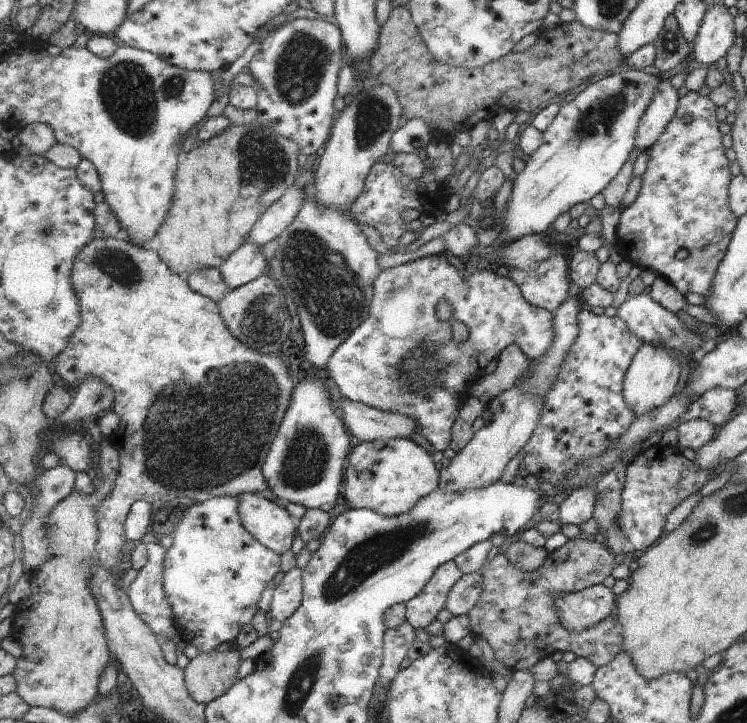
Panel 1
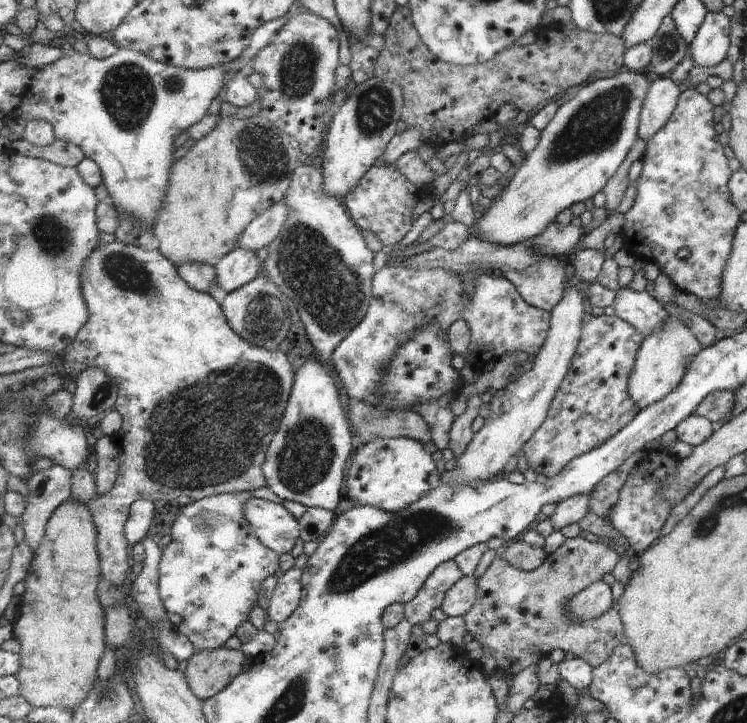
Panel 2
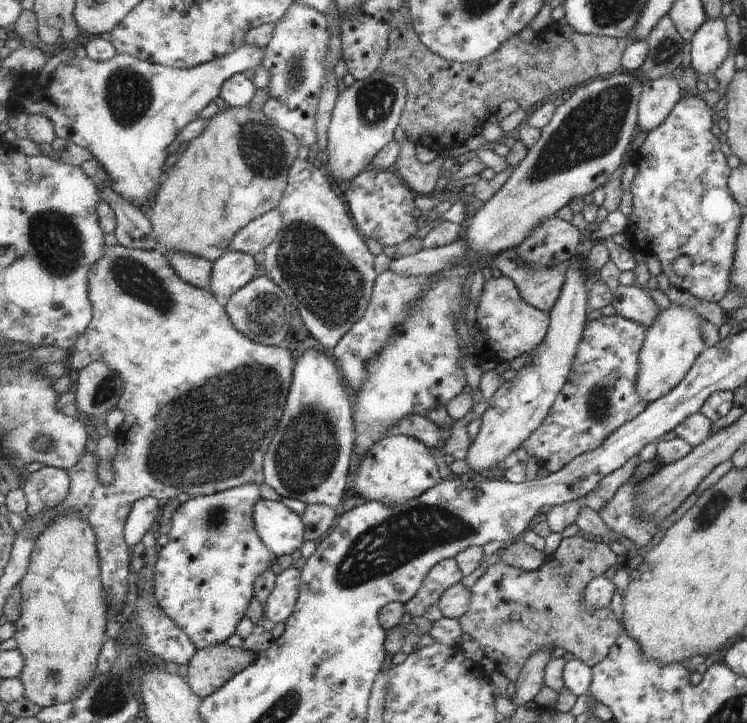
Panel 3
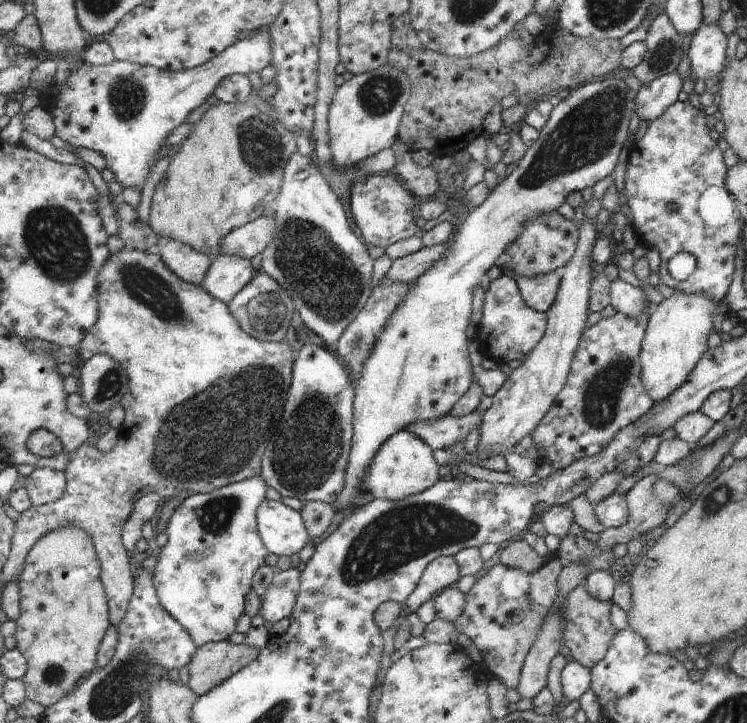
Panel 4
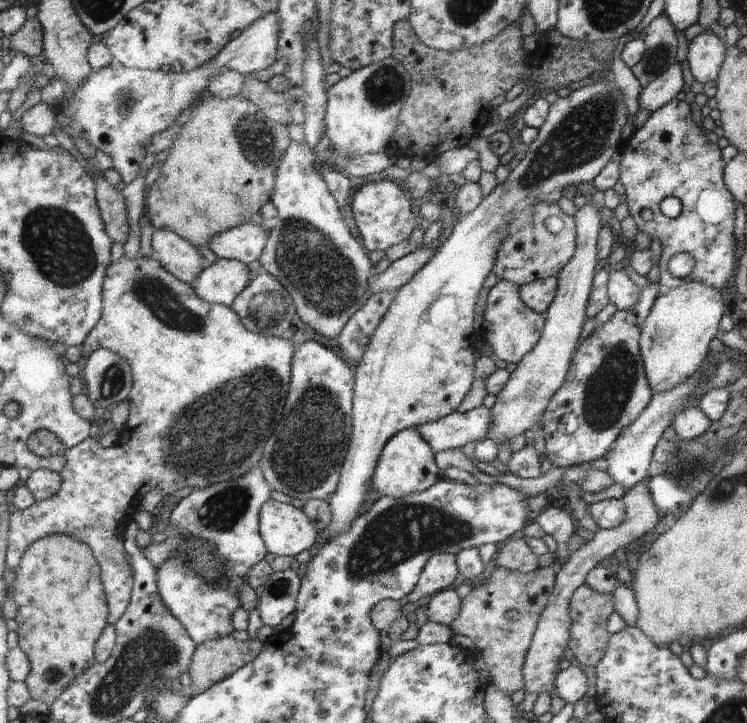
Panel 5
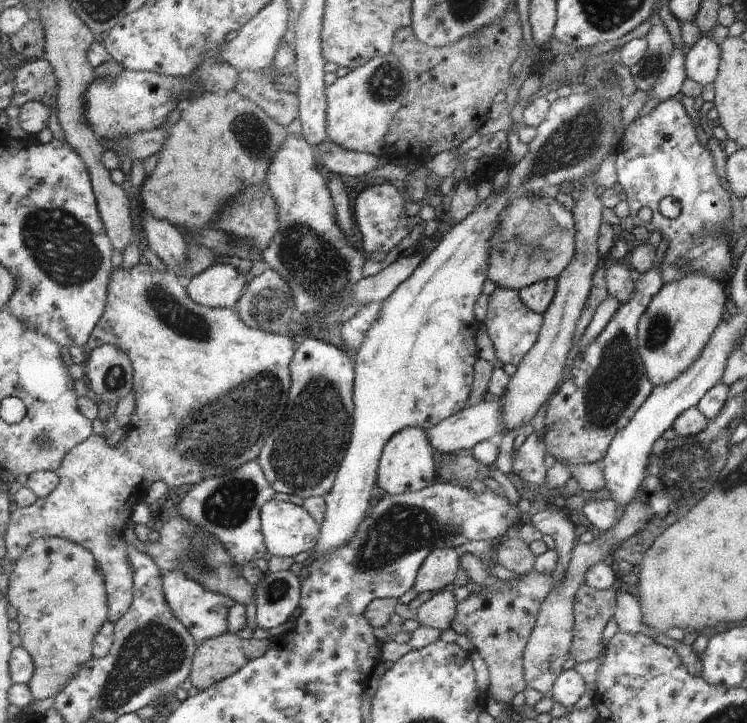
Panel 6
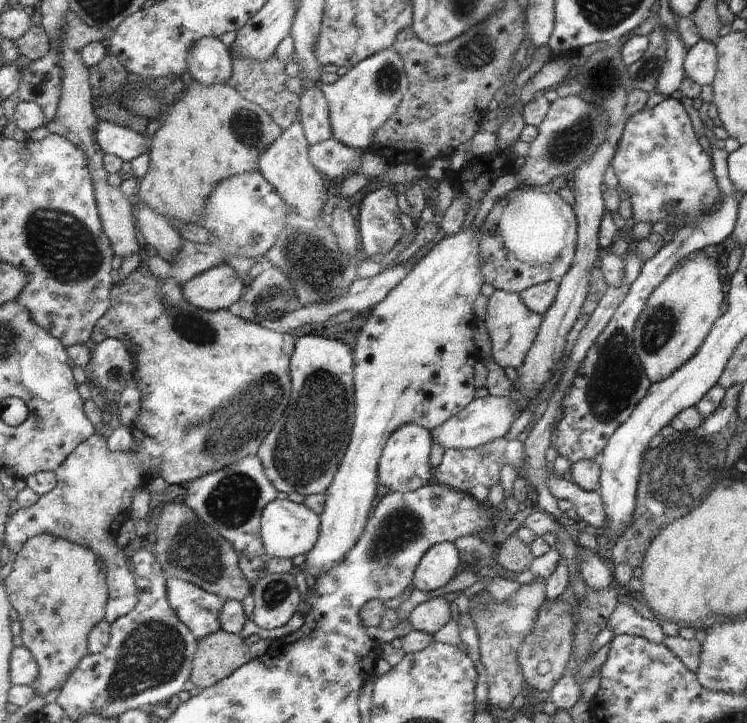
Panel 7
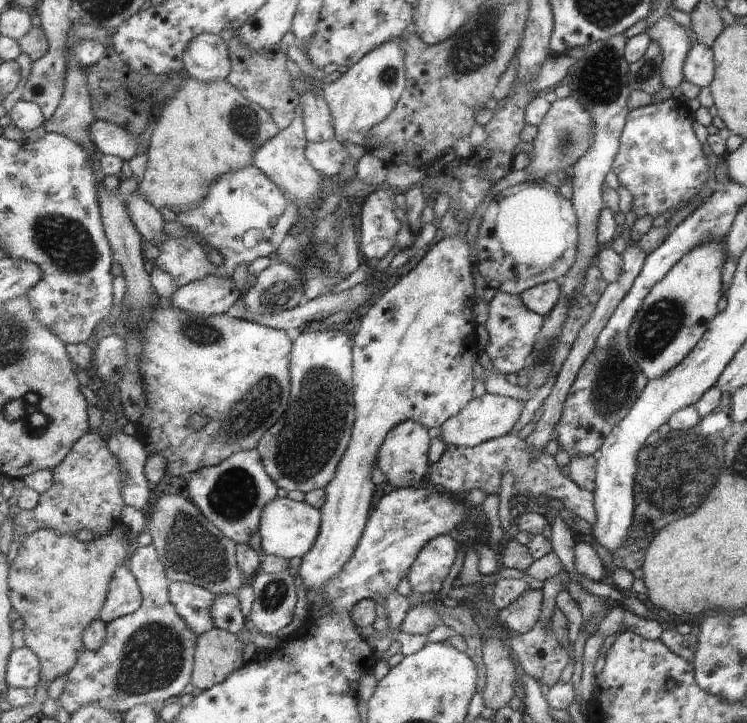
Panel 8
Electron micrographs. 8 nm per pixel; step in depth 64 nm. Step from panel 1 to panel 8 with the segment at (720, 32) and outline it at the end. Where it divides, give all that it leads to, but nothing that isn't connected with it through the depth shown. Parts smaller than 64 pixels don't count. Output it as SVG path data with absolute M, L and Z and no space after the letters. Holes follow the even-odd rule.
M693 42L682 66L683 80L697 88L705 88L711 84L714 70L711 48Z

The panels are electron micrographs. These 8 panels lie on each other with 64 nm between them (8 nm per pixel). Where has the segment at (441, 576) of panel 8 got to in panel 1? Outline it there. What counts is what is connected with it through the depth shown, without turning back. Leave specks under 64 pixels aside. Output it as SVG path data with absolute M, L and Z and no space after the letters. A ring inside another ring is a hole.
M455 561L446 562L435 571L421 594L406 603L406 618L415 630L425 630L437 620L437 614L447 608L446 602L451 589L461 576L462 572Z

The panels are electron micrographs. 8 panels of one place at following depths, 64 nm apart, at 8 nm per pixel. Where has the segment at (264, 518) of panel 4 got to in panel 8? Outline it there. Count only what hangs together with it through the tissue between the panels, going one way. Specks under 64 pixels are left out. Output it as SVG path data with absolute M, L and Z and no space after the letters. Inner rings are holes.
M277 497L262 512L262 522L259 527L262 554L278 556L285 560L295 558L295 556L303 558L318 539L322 518L322 510L313 508L306 500L295 501L287 497Z

